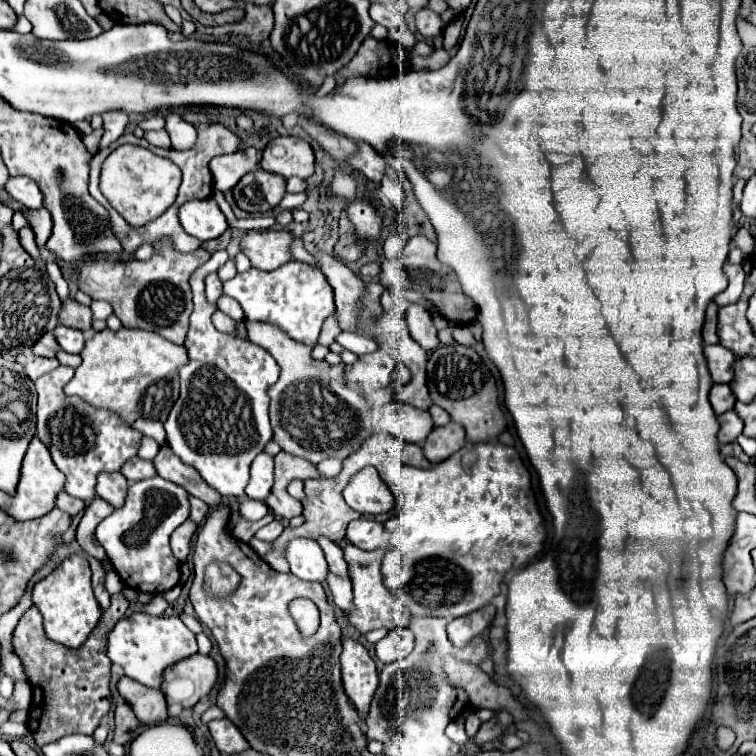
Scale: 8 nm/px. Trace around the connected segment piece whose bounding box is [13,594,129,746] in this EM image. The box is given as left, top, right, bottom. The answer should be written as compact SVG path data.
M121 594L111 596L111 606L101 616L99 624L91 632L89 640L79 646L79 650L59 646L49 638L43 638L43 624L39 610L31 606L19 620L13 632L13 646L19 658L23 660L25 674L29 678L33 700L29 710L29 732L35 738L37 746L55 742L69 734L87 734L91 736L99 726L101 718L111 708L111 662L107 656L107 634L113 630L117 620L125 616L129 602Z

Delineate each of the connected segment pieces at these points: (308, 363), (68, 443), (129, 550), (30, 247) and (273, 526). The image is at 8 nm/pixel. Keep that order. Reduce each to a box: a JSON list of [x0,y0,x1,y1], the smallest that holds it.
[[245,322,373,464],[35,366,141,502],[95,476,189,594],[19,226,39,256],[255,520,283,542]]

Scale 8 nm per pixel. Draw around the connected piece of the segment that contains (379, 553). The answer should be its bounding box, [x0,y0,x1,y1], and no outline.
[343,544,409,634]

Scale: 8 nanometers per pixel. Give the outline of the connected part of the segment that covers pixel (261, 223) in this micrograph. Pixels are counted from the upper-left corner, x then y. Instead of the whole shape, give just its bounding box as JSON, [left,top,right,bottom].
[231,218,275,230]

